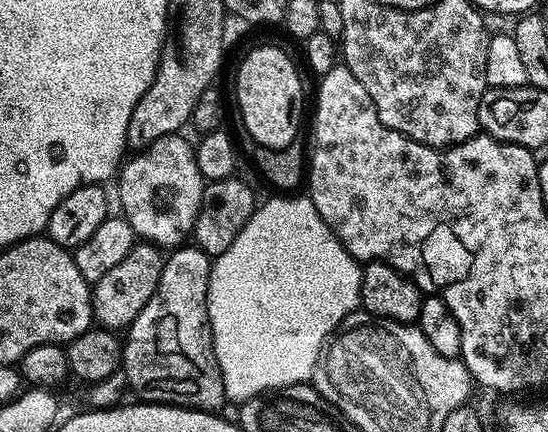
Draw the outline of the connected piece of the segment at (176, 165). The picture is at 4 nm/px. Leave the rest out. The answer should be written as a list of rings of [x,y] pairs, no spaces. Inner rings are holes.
[[[168,134],[155,140],[120,167],[121,183],[117,190],[121,193],[121,202],[125,205],[123,216],[128,222],[143,220],[145,216],[169,222],[173,214],[179,212],[185,198],[201,198],[203,179],[197,167],[197,155],[191,142],[189,146],[188,140],[181,137],[185,136]]]

